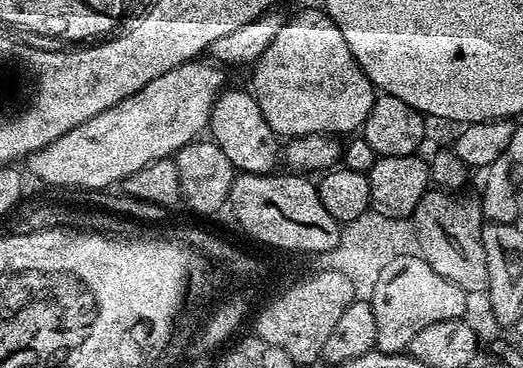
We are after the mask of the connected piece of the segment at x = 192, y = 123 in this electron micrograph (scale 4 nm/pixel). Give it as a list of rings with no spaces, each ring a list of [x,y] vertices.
[[[198,58],[167,70],[167,74],[159,74],[143,90],[135,90],[123,102],[32,152],[27,158],[30,174],[53,188],[109,190],[112,184],[120,185],[127,174],[147,166],[147,162],[176,157],[180,148],[208,129],[213,103],[227,84],[225,72],[222,65]]]

